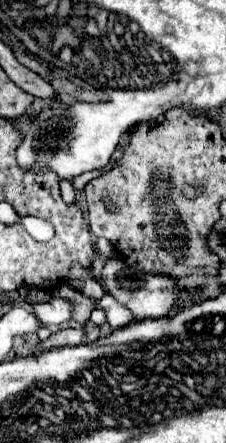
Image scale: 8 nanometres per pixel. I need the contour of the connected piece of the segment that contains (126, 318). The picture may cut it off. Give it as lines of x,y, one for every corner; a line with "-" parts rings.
105,294
105,296
97,302
97,308
105,310
107,322
111,324
113,330
123,328
123,326
127,326
127,324
131,324
131,322
135,320
135,316
131,314
131,310
127,310
127,308
121,306
121,304
117,304
111,294

